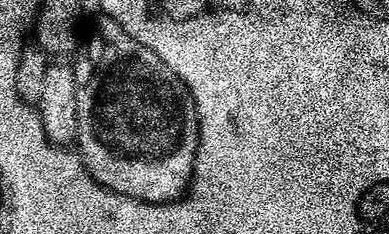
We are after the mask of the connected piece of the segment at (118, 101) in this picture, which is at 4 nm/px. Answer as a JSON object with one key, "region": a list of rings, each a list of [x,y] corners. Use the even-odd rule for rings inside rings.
{"region":[[[99,17],[99,20],[96,21],[95,32],[92,33],[91,40],[88,43],[86,40],[82,55],[83,60],[77,63],[75,67],[77,121],[79,122],[77,151],[83,160],[83,164],[87,167],[87,172],[107,191],[121,193],[133,201],[171,205],[174,204],[176,199],[182,199],[195,174],[195,155],[199,151],[199,113],[195,108],[195,101],[186,83],[181,81],[181,77],[177,77],[177,73],[173,73],[173,69],[169,69],[169,65],[165,65],[165,61],[161,61],[161,57],[157,57],[157,53],[153,53],[153,49],[141,45],[141,41],[134,39],[130,31],[121,25],[117,25],[117,21],[106,17]]]}

